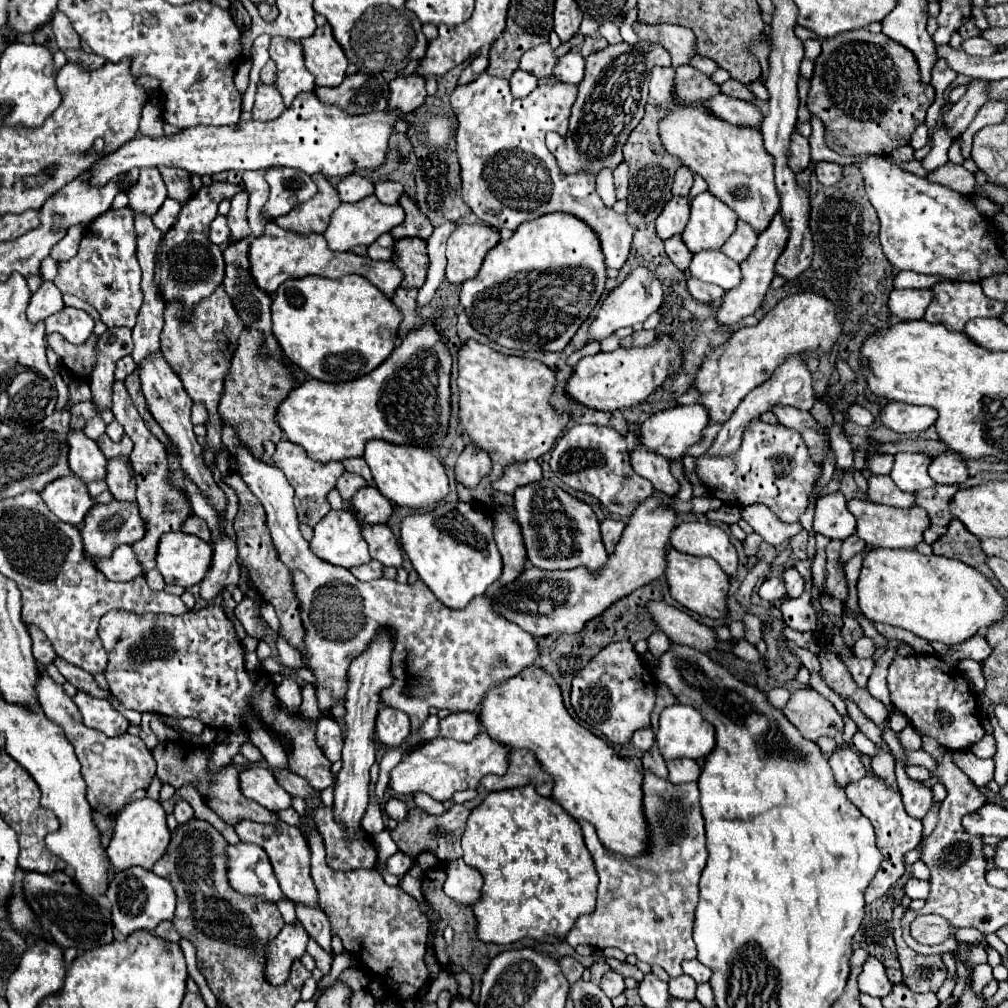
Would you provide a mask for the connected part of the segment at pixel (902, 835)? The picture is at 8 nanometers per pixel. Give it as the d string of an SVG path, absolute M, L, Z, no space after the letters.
M866 774L860 782L848 786L846 798L872 822L874 832L876 832L876 846L878 846L880 854L884 856L880 870L876 872L874 880L870 882L870 886L866 890L866 902L870 904L876 898L884 896L888 892L888 888L892 884L896 884L896 880L904 874L904 856L906 856L906 852L910 852L912 848L918 846L918 842L922 838L922 822L916 822L916 818L908 818L908 814L904 814L904 804L900 802L900 794L890 790L884 784L884 780L878 776Z

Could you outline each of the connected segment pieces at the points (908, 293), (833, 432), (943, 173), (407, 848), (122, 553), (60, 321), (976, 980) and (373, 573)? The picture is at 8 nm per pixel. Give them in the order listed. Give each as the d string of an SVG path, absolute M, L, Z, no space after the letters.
M892 290L888 306L902 320L920 320L932 298L932 290Z
M834 424L832 428L828 428L828 438L830 438L830 444L832 444L832 450L836 454L836 468L848 472L850 466L852 466L852 446L848 442L848 438L844 436L842 428L838 424Z
M952 162L944 164L944 168L940 168L940 170L934 170L928 176L928 182L942 184L942 186L946 186L946 188L962 194L962 196L972 196L974 194L974 184L976 184L974 176L966 168L962 168L958 164L952 164Z
M420 808L410 810L408 822L402 822L394 830L390 830L390 836L396 842L400 852L416 858L416 854L420 854L420 850L426 850L428 814Z
M128 544L116 546L110 558L94 558L94 564L108 580L128 582L142 574L140 564L136 562L136 556L132 554L132 548Z
M64 306L58 314L52 314L52 318L46 320L46 336L58 332L72 344L84 344L90 338L92 328L94 320L88 312L68 306Z
M988 963L980 964L974 968L972 989L977 996L984 998L982 990L994 978L992 971L993 969Z
M370 560L368 564L350 568L350 572L352 572L360 582L368 582L368 580L374 580L374 578L380 578L380 576L382 576L382 564L376 562L376 560Z

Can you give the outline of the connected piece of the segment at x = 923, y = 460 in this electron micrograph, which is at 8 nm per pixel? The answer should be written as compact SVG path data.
M898 452L894 470L890 474L894 484L904 492L920 492L934 486L936 482L928 476L928 466L932 458L934 454L928 452Z

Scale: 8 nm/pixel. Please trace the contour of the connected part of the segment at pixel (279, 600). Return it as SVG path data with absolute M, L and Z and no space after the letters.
M228 472L226 476L222 476L222 482L226 486L230 486L238 496L238 514L234 518L234 532L236 532L236 544L238 544L238 562L242 566L246 566L248 576L250 576L254 588L258 590L258 594L262 596L262 600L274 606L276 616L280 620L280 636L290 646L300 650L300 654L304 658L306 656L306 646L304 646L306 630L304 630L302 620L300 620L300 602L296 598L292 574L290 574L288 566L284 566L284 562L280 562L278 552L276 552L276 548L272 544L270 530L266 526L264 508L260 506L260 500L248 490L248 486L244 484L244 480L240 478L238 472Z

